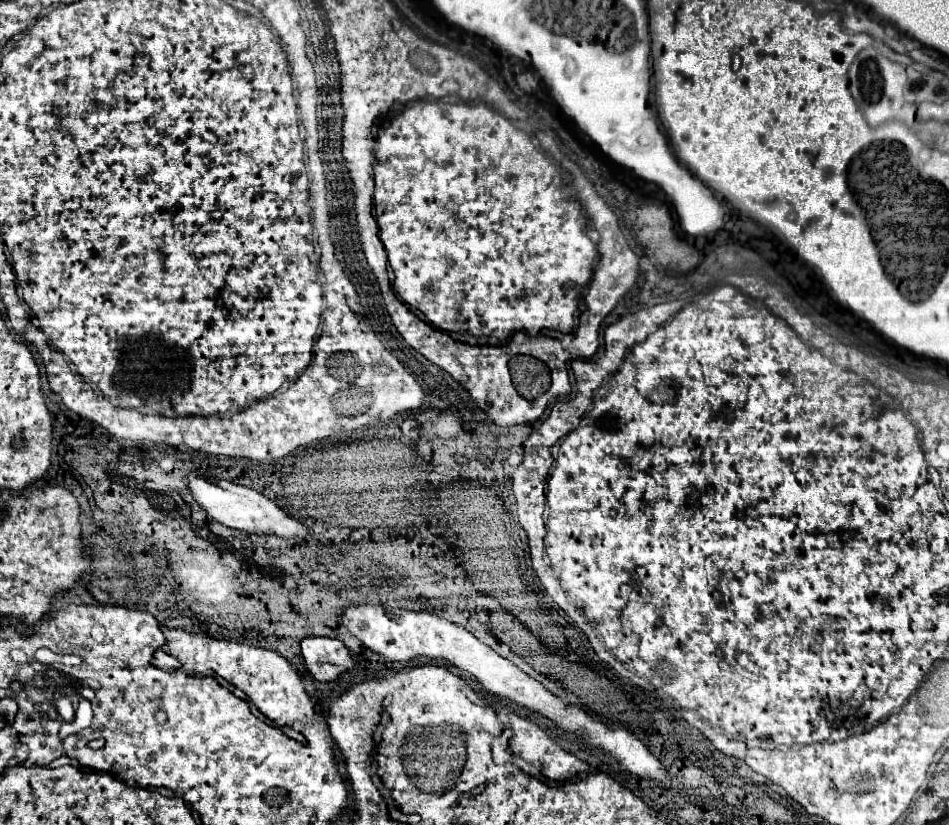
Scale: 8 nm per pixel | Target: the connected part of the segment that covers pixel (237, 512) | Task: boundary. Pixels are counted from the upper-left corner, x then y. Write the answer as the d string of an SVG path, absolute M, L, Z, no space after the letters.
M190 473L188 477L188 489L192 491L194 499L200 503L200 507L204 507L208 511L210 517L214 517L216 521L220 521L222 525L230 527L230 529L240 529L240 531L248 531L248 533L272 533L276 537L282 539L296 539L296 541L308 541L312 537L310 529L300 523L298 519L290 517L286 511L282 511L276 501L268 499L266 495L250 489L250 487L242 487L230 481L208 481L196 473Z

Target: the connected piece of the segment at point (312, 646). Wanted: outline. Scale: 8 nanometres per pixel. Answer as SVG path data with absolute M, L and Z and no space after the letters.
M306 637L300 643L300 649L308 671L318 681L336 681L356 665L352 653L340 639Z

